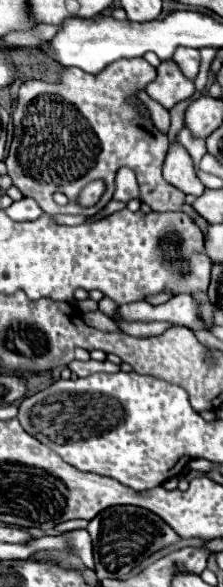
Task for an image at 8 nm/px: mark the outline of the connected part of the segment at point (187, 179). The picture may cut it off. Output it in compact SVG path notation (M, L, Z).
M173 140L169 144L165 164L163 164L163 178L167 182L171 182L173 186L177 186L179 190L183 190L185 194L201 196L205 190L205 186L201 184L201 180L197 178L197 174L193 170L189 152L177 140Z

